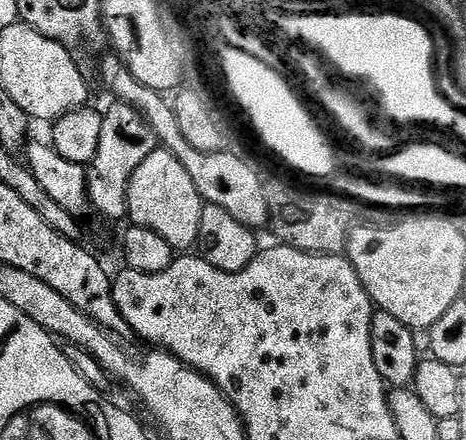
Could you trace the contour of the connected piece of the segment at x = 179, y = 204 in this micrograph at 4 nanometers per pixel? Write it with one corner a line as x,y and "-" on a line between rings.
158,148
155,152
151,152
151,156
147,156
147,160
143,160
143,164
139,164
139,168
135,168
135,172
129,178
127,204
129,205
127,218
132,225
142,226
163,236
163,240
167,240
167,244
171,244
174,251
185,252
188,251
185,250
188,246
196,247
203,205
201,193
195,188
195,180
187,176
187,168
183,168
183,164
179,164
179,160
169,150

